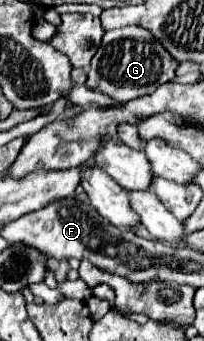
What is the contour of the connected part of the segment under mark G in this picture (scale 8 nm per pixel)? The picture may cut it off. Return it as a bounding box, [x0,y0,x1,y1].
[86,25,178,103]

